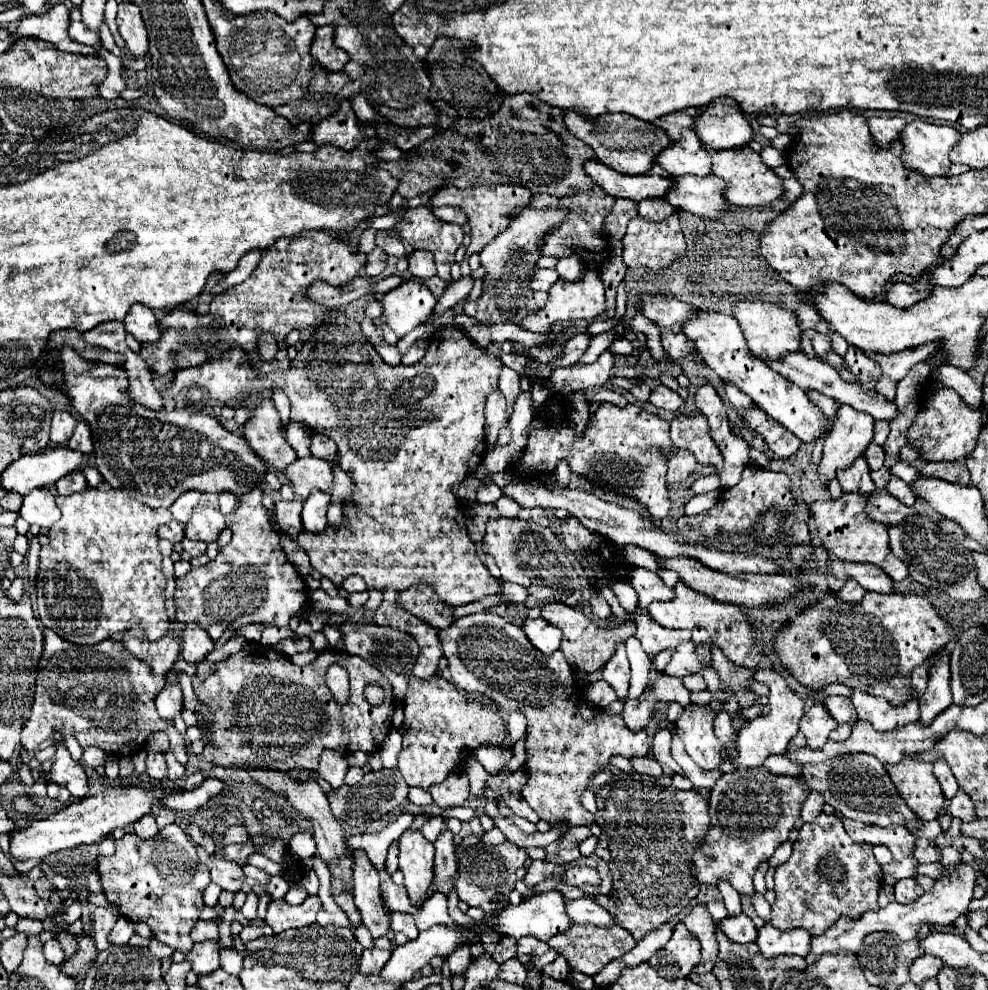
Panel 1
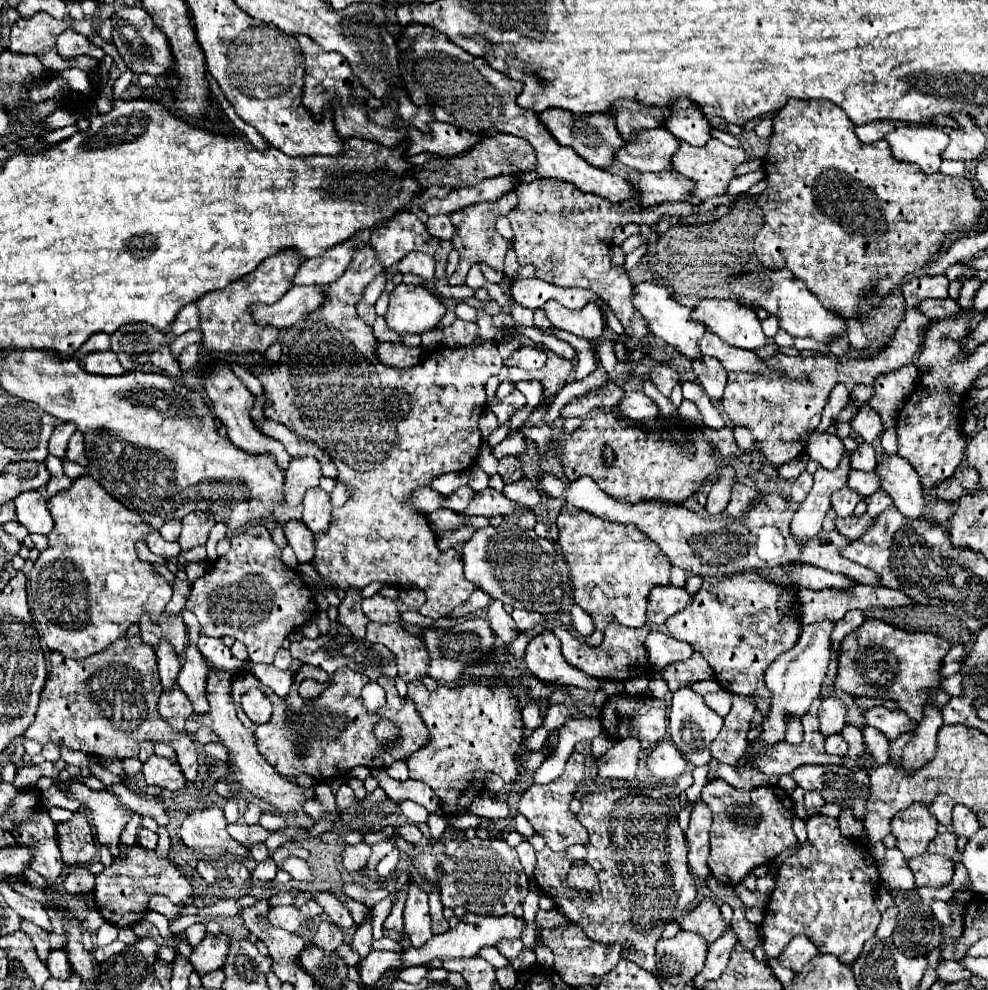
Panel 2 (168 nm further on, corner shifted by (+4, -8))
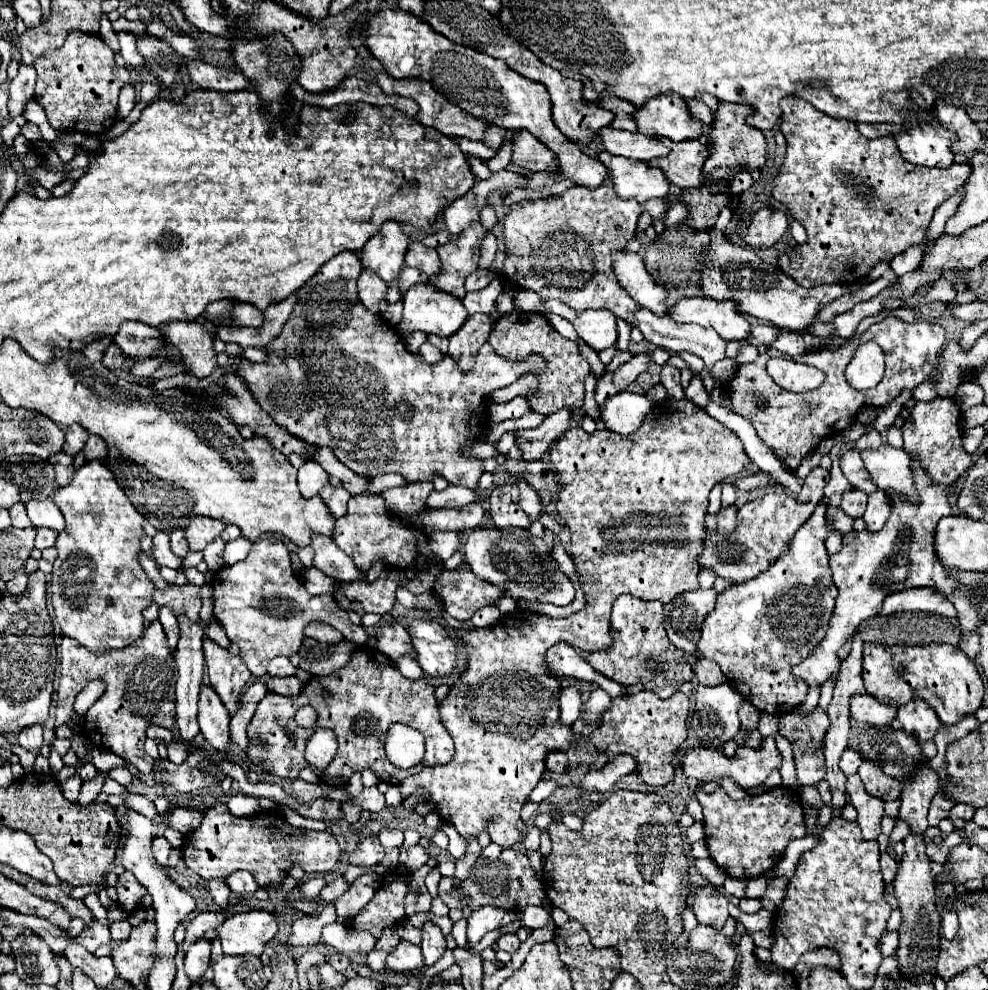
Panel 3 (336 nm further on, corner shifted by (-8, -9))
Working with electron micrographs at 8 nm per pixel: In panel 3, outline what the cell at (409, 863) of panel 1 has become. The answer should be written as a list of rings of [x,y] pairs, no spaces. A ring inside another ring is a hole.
[[[427,919],[421,927],[421,935],[423,935],[423,941],[421,941],[421,949],[423,949],[423,957],[425,957],[425,965],[433,965],[445,951],[447,943],[445,943],[445,935],[443,931],[431,921]]]

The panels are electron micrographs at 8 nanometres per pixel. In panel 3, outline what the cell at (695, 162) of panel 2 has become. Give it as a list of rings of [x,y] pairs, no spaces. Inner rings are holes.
[[[661,137],[661,141],[671,149],[671,153],[669,153],[667,157],[653,159],[649,165],[659,167],[659,169],[671,179],[671,183],[673,183],[675,187],[679,187],[679,189],[709,187],[709,189],[711,189],[711,187],[715,187],[715,185],[721,183],[721,179],[709,179],[709,177],[705,175],[705,171],[703,171],[703,165],[705,165],[705,161],[709,159],[709,149],[707,149],[703,143],[699,143],[699,141],[679,141],[679,143],[675,143],[675,141],[663,139],[663,137]]]

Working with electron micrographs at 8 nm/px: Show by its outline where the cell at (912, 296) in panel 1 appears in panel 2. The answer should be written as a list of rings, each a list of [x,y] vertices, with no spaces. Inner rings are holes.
[[[951,298],[925,300],[919,310],[931,320],[943,320],[943,318],[951,318],[951,314],[955,314],[955,310],[959,310],[959,304],[955,300],[951,300]]]

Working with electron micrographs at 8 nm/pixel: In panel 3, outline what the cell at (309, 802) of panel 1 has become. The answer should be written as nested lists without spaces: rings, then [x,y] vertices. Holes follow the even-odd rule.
[[[205,639],[203,643],[207,675],[211,687],[221,697],[225,709],[235,715],[243,707],[243,689],[251,679],[251,671],[247,669],[245,661],[227,649],[215,645],[213,641]]]

